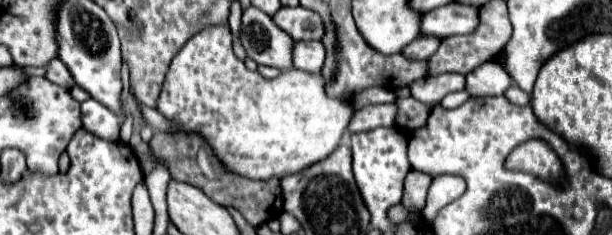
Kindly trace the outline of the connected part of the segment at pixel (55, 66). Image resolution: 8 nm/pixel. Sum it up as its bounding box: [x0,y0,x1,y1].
[46,59,74,89]

